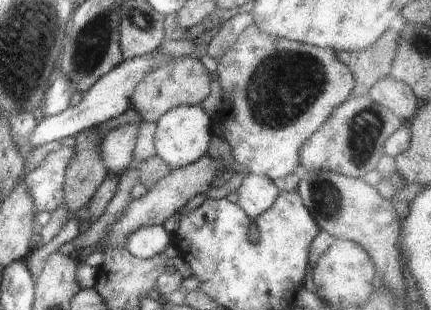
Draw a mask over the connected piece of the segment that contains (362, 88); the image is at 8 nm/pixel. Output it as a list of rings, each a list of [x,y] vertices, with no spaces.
[[[387,30],[376,43],[359,54],[338,53],[339,61],[349,65],[355,79],[350,97],[366,96],[379,79],[390,73],[399,38],[400,31]]]

